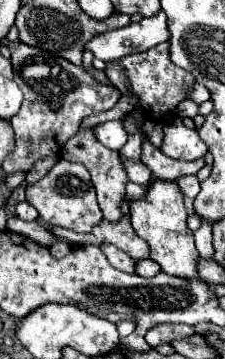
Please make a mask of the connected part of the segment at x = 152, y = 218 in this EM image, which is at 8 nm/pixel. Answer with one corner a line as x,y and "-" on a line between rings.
154,181
148,187
148,195
142,201
130,203
132,227
138,237
142,237
150,247
150,259
160,265
160,269
168,275
200,281
198,277
198,251
194,247
194,235
186,225
188,213
184,205
184,196
174,181

